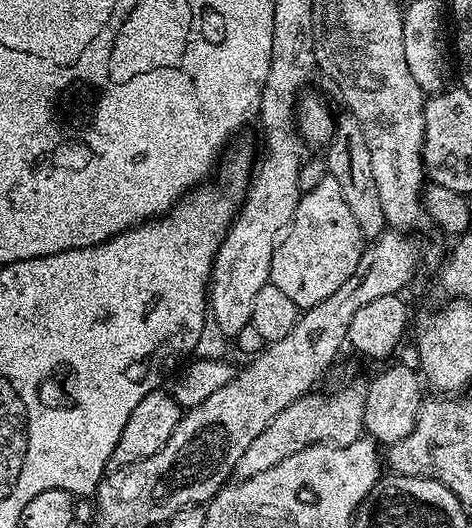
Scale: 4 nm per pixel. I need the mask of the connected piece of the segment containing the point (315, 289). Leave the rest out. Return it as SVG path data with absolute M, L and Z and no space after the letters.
M325 175L316 184L316 187L303 192L302 198L298 201L296 215L292 219L290 230L274 249L270 268L270 284L280 287L280 291L284 291L284 295L288 295L292 303L298 305L299 310L305 311L316 303L328 299L328 295L335 293L340 283L344 283L344 279L348 279L348 275L356 271L363 248L362 232L348 203L344 203L344 195L340 195L340 183L336 183L336 179Z

